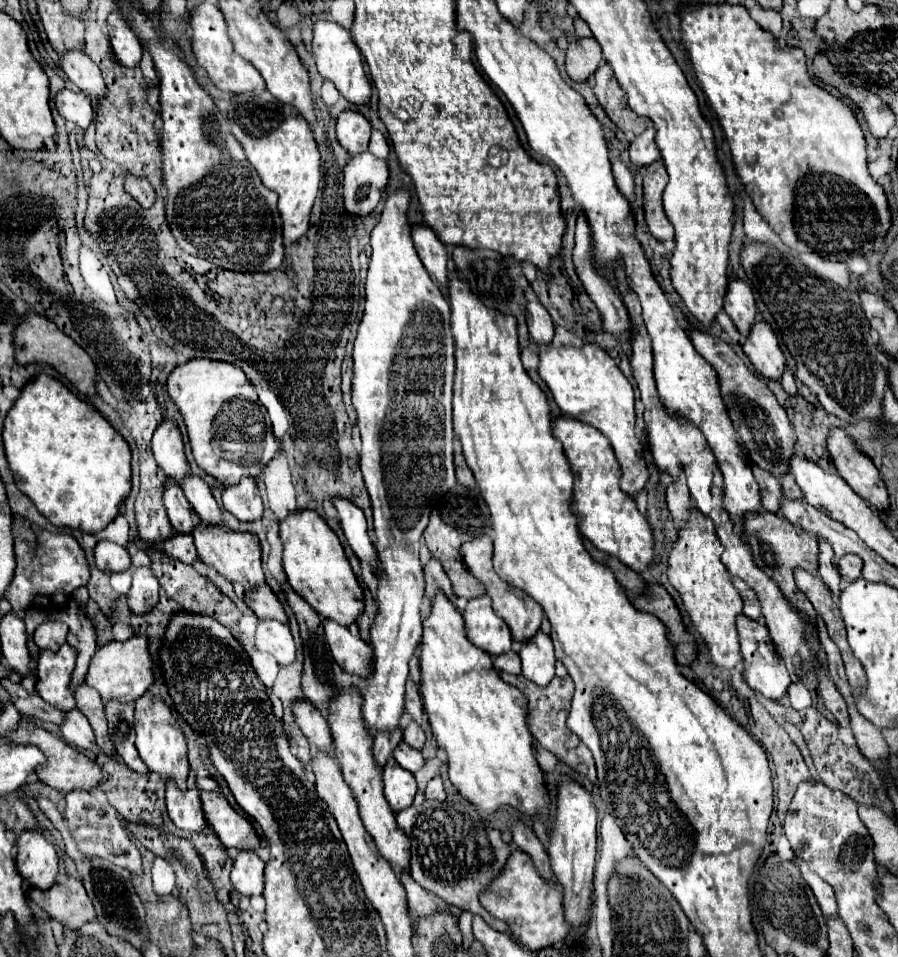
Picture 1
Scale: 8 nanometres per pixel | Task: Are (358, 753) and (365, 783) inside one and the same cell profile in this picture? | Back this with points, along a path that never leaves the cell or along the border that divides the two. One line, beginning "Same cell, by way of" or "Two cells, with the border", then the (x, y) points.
Same cell, by way of (363, 763)

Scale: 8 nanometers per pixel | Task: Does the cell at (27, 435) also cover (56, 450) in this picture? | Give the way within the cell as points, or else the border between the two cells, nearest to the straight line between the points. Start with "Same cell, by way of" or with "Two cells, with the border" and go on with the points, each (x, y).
Same cell, by way of (40, 452)

